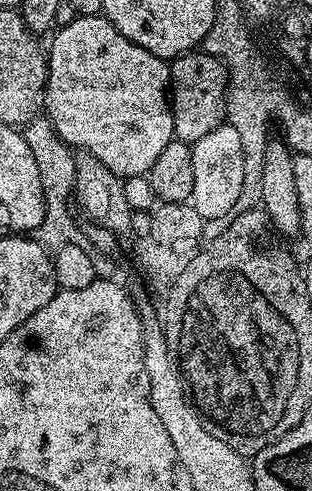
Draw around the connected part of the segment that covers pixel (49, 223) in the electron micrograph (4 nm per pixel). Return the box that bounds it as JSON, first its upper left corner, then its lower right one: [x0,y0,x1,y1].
[22,115,90,251]

